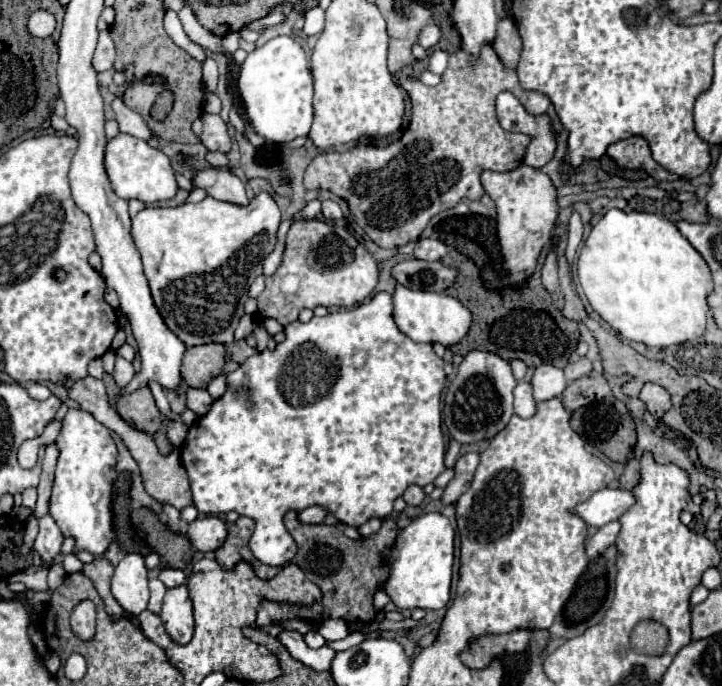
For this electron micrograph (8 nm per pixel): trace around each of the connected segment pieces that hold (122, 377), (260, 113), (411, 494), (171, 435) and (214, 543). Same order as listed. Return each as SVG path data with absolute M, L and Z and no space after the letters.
M117 356L115 372L113 372L113 378L115 378L117 386L123 390L123 388L131 382L131 378L133 378L133 376L135 376L135 368L133 368L133 364L131 364L131 362L127 362L127 360L123 360L121 356Z
M275 36L275 38L267 40L263 46L257 46L241 64L237 88L239 88L239 94L243 98L251 128L259 136L265 136L267 140L273 140L273 142L291 142L299 136L309 134L309 128L313 122L313 106L311 106L313 80L311 80L307 54L295 36Z
M409 486L409 488L405 490L405 494L403 494L403 500L405 500L409 506L419 506L419 504L425 500L425 492L423 492L423 488L419 488L419 486Z
M181 420L169 422L169 426L167 426L167 438L169 438L169 442L179 448L179 446L183 444L185 436L187 436L187 430L189 430L189 428L187 428Z
M199 516L189 524L187 538L199 552L215 552L227 538L227 524L219 516Z

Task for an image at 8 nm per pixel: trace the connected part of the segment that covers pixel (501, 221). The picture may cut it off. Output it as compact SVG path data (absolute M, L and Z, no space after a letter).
M521 164L511 172L485 170L481 174L485 192L497 206L497 236L501 252L505 258L505 270L509 272L509 282L519 284L533 274L541 248L551 240L553 228L557 224L557 188L551 178L539 168Z

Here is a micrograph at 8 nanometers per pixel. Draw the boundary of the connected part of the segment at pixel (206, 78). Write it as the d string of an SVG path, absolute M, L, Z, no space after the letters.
M207 58L203 64L203 86L207 92L215 92L217 86L217 64L213 58Z

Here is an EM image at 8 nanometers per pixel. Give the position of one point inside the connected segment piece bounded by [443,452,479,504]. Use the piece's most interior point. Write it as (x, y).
(465, 468)

